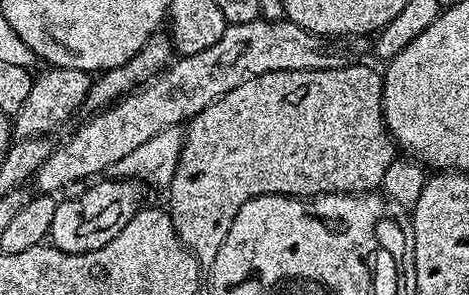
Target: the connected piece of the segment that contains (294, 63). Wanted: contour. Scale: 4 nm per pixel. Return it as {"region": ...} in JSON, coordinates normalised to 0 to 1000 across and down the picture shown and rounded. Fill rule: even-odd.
{"region":[[[614,68],[563,71],[510,85],[484,81],[482,102],[441,169],[422,183],[382,190],[335,261],[301,292],[292,308],[271,315],[267,329],[215,369],[211,383],[186,393],[183,414],[117,502],[115,522],[81,569],[77,617],[83,658],[122,658],[122,641],[149,627],[156,614],[175,614],[181,600],[207,603],[224,590],[243,553],[305,495],[328,458],[354,434],[386,427],[403,414],[435,363],[461,349],[495,295],[512,295],[529,268],[554,254],[650,234],[723,234],[748,217],[761,180],[783,176],[778,136],[755,132],[744,146],[691,146],[674,112],[657,108],[648,92]]]}

